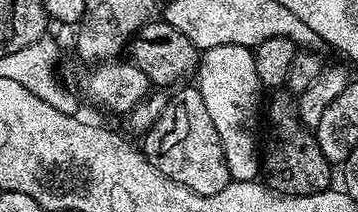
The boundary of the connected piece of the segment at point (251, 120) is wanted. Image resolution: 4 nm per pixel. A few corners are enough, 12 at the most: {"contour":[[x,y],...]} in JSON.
{"contour":[[254,50],[201,55],[196,85],[231,179],[260,174]]}

